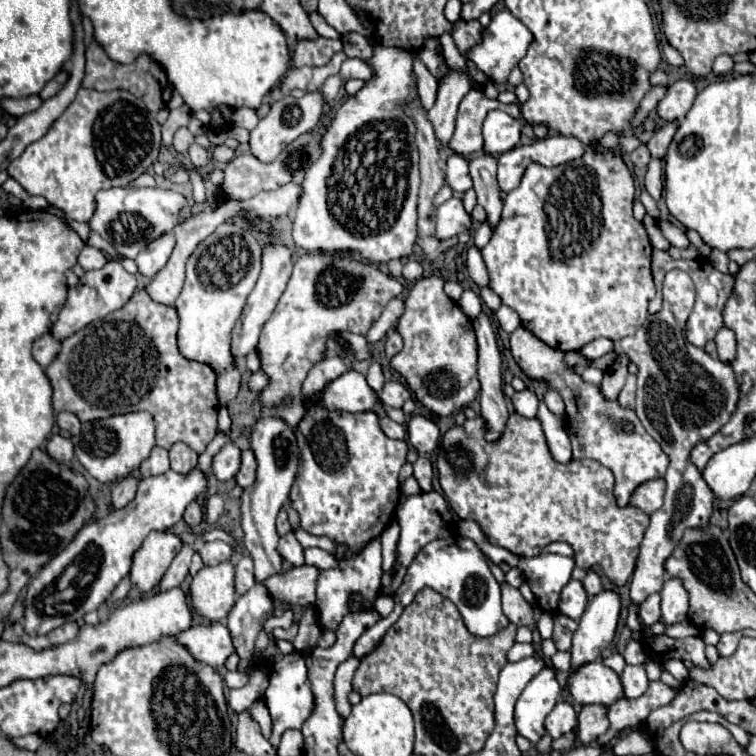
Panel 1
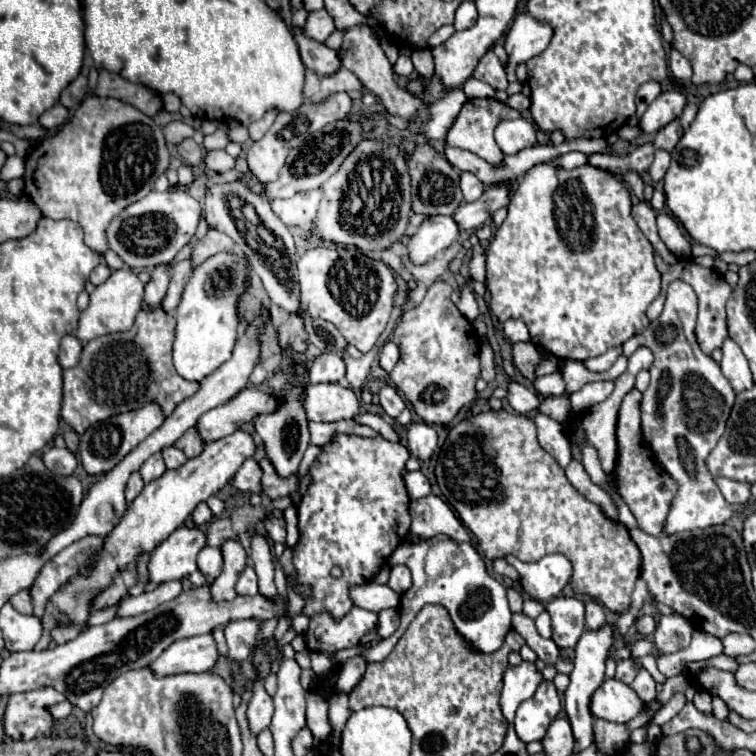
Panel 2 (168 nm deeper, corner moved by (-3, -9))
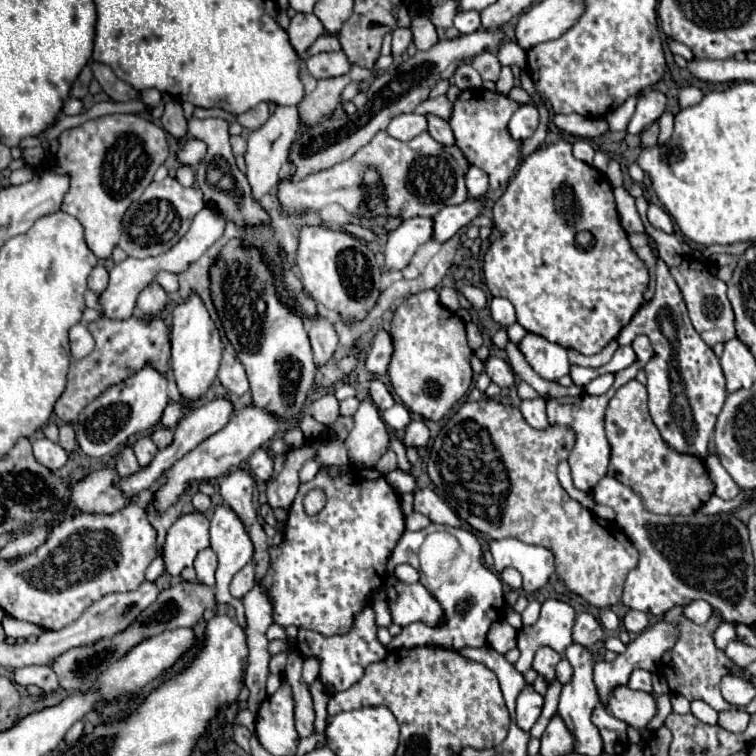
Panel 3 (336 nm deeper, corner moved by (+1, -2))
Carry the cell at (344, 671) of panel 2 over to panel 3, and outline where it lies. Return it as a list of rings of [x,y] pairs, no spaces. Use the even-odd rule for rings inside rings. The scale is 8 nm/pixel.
[[[366,607],[356,615],[352,631],[346,635],[324,637],[320,633],[300,629],[298,631],[298,651],[302,653],[302,657],[316,657],[320,661],[318,677],[320,677],[326,693],[334,695],[338,691],[346,691],[348,687],[352,687],[356,683],[356,679],[360,679],[360,675],[364,675],[364,667],[368,667],[368,663],[378,663],[380,659],[384,659],[384,655],[388,651],[378,641],[376,633],[378,633],[378,625],[374,621],[374,611],[372,611],[372,607]]]

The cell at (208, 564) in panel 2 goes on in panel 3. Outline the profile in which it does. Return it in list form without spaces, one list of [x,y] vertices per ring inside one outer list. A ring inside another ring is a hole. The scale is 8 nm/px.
[[[202,549],[198,555],[196,555],[196,561],[194,561],[194,569],[198,573],[198,581],[208,585],[208,587],[214,587],[214,573],[216,573],[216,553],[212,549]]]

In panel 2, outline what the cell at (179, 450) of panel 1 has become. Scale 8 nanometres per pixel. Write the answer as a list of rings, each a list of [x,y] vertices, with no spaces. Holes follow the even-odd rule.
[[[174,446],[164,448],[164,450],[162,450],[162,456],[164,456],[164,462],[166,462],[166,468],[170,468],[170,470],[180,468],[180,466],[188,460],[188,458],[184,456],[184,452],[178,450],[178,448],[174,448]]]

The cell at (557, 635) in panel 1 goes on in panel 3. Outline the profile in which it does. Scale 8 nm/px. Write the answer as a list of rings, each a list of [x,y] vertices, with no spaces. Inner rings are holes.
[[[562,657],[562,661],[560,661],[558,667],[556,667],[556,679],[558,679],[562,685],[572,679],[572,667],[570,667],[570,663],[566,661],[566,657]]]

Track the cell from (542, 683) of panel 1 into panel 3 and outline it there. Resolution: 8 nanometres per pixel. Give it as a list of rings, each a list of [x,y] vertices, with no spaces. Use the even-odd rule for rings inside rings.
[[[526,685],[518,699],[516,699],[516,721],[518,721],[518,727],[522,731],[530,731],[530,727],[536,723],[536,719],[540,717],[540,711],[542,711],[542,705],[544,705],[544,697],[538,695],[532,685]]]

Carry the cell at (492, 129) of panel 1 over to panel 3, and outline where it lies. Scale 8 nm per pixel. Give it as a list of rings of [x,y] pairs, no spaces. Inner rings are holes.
[[[532,103],[522,105],[510,119],[510,135],[514,139],[528,139],[538,127],[538,109]]]

